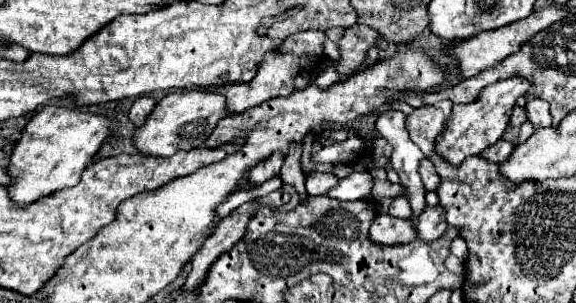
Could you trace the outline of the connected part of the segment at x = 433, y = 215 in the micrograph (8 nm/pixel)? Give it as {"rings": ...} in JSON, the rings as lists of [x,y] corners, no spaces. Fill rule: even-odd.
{"rings":[[[441,204],[437,206],[425,206],[423,212],[417,218],[417,230],[419,230],[419,238],[433,242],[437,240],[445,230],[447,230],[447,220],[445,220],[445,208]]]}

